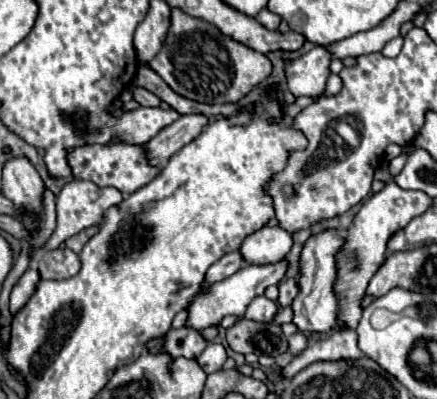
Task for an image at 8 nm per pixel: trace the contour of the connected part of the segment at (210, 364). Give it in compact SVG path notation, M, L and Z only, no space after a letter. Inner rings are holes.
M208 344L206 352L202 352L202 356L198 356L198 364L202 366L202 370L206 374L218 372L222 368L222 364L226 362L226 350L222 344Z

